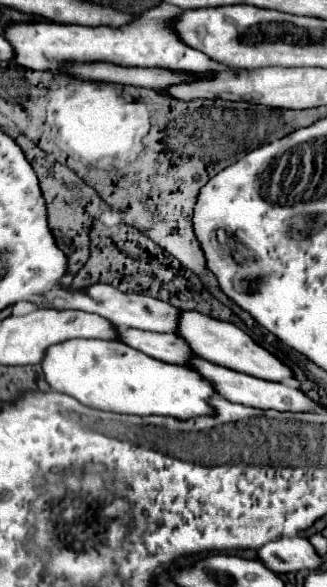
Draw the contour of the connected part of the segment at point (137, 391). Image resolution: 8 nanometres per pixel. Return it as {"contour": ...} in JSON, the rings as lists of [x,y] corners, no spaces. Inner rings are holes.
{"contour":[[[68,340],[56,344],[46,352],[42,370],[46,382],[56,392],[68,394],[96,410],[134,416],[170,416],[176,420],[214,416],[210,400],[218,392],[202,374],[192,368],[160,362],[122,342]]]}

